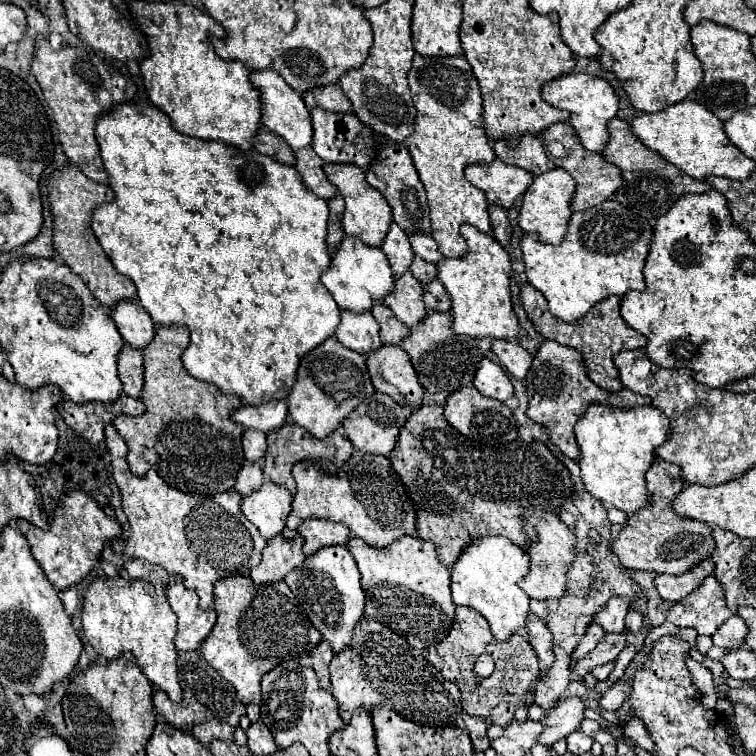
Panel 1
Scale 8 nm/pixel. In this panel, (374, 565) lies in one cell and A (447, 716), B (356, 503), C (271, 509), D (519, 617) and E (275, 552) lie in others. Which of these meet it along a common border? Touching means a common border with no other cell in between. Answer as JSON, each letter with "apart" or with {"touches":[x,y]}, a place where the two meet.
{"A":{"touches":[394,631]},"B":{"touches":[383,547]},"C":"apart","D":{"touches":[450,588]},"E":"apart"}

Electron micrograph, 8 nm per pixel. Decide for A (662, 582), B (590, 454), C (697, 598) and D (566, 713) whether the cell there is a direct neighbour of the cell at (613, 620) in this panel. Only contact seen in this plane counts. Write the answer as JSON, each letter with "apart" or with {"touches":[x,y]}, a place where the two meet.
{"A":"apart","B":"apart","C":"apart","D":"apart"}

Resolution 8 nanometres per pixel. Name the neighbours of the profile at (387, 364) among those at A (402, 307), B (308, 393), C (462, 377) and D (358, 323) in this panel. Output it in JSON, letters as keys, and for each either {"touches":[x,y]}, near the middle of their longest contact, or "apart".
{"A":"apart","B":{"touches":[369,375]},"C":{"touches":[414,369]},"D":{"touches":[375,349]}}

